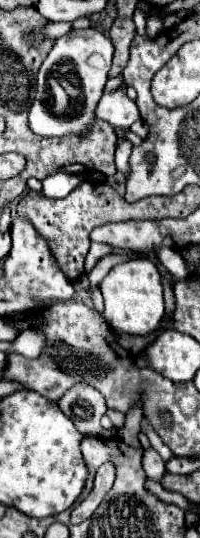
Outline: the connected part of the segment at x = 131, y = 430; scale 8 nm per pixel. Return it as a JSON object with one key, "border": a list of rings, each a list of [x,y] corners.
{"border":[[[133,406],[133,410],[129,410],[125,426],[119,430],[119,438],[125,440],[125,444],[129,444],[129,446],[141,446],[139,440],[137,440],[137,434],[141,430],[141,418],[143,418],[143,414],[141,414],[139,406]]]}

